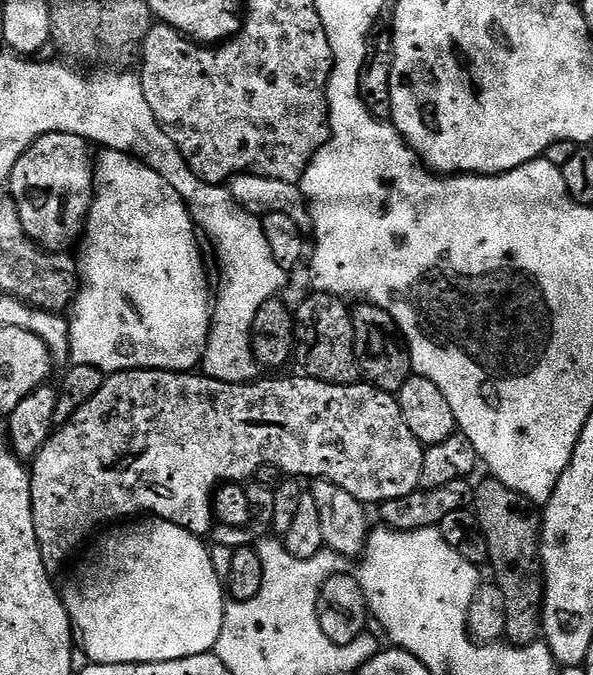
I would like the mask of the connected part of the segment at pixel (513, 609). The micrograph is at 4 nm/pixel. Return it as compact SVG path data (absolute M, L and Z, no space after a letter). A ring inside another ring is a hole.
M487 478L474 488L474 511L486 534L488 564L494 575L494 583L506 598L507 643L517 648L535 644L542 636L544 614L544 565L540 563L541 513L537 505L522 494L510 490L502 480Z

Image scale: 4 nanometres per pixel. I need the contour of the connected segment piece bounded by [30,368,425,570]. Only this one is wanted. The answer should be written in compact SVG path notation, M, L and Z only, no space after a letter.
M133 368L127 372L113 372L105 379L102 390L98 390L98 394L94 394L94 398L90 398L90 402L86 402L86 406L82 406L66 423L59 425L53 431L52 437L44 443L42 450L30 464L36 549L42 554L45 568L55 570L55 568L62 567L71 558L72 551L88 535L91 537L101 526L111 525L121 518L136 518L141 514L151 514L157 520L174 522L185 528L187 532L193 532L195 536L207 537L214 527L212 495L216 492L218 485L221 482L247 481L249 478L255 477L256 471L263 464L273 464L280 469L281 473L292 478L308 476L309 481L334 482L334 486L342 486L342 490L346 490L346 494L354 494L354 498L358 498L366 506L379 506L390 498L406 498L406 494L420 488L425 445L420 444L418 438L414 438L414 434L410 434L410 426L406 426L406 418L402 418L400 401L393 393L378 390L367 382L327 384L321 380L312 380L303 374L295 374L296 376L290 377L289 380L263 380L260 378L246 384L227 384L214 379L213 376L203 374L195 376L196 374L192 370L169 372L163 368Z

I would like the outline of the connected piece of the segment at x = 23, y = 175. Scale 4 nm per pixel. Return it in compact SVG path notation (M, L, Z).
M51 132L38 137L18 158L10 177L10 195L18 210L24 233L49 253L56 254L68 243L79 241L88 222L94 191L94 156L88 141Z

